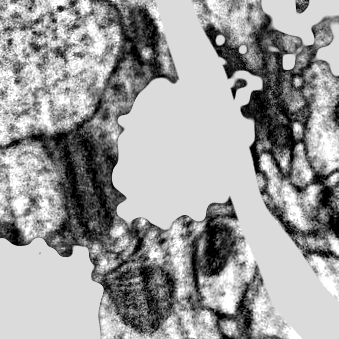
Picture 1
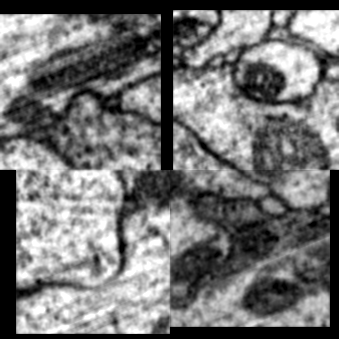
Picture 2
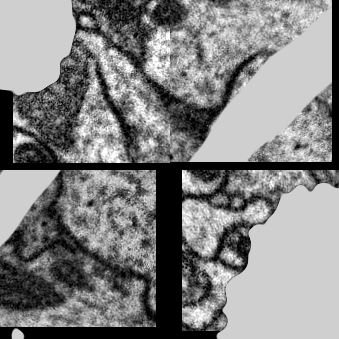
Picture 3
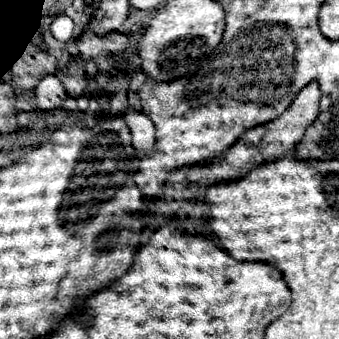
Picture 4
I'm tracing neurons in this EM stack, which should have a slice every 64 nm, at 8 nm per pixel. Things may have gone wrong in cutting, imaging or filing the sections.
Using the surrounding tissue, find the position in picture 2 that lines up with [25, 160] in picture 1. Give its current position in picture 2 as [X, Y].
[137, 242]

